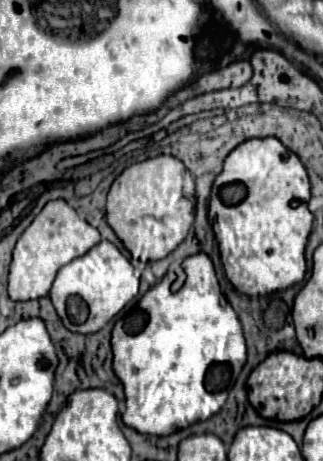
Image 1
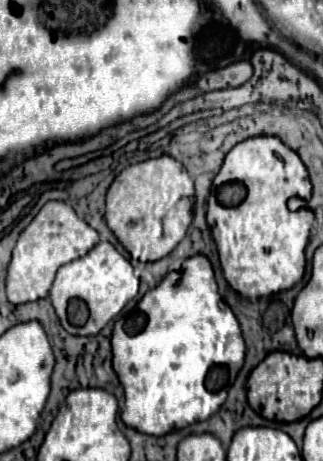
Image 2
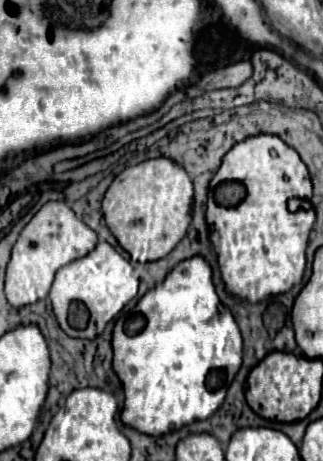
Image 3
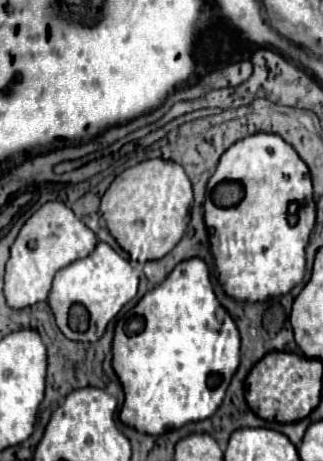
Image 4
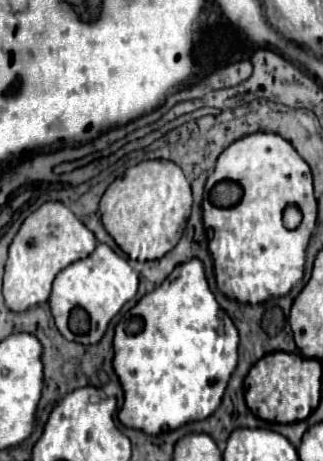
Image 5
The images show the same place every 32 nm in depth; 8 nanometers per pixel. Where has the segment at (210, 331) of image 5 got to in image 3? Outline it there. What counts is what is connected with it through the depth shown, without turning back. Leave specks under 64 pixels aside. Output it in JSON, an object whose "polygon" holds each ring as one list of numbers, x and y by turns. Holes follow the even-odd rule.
{"polygon":[[202,256,180,262,168,272,164,282,140,298,132,312,116,320,112,348,112,366,126,394,120,420,150,436,162,436,196,420,210,418,224,402,226,390,242,366,242,336,238,324,232,312,220,302,212,282,212,268]]}

